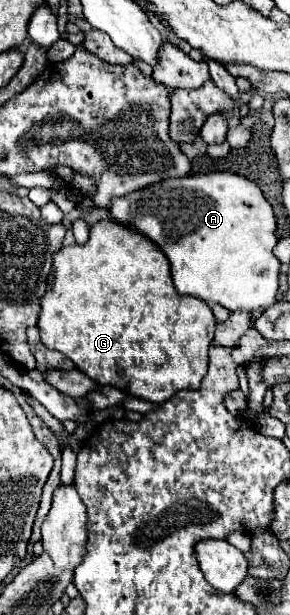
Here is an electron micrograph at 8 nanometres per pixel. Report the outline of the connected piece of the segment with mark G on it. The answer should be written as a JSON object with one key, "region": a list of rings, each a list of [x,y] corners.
{"region":[[[103,220],[91,228],[87,244],[83,244],[83,246],[75,244],[75,246],[67,246],[67,248],[61,248],[59,252],[55,252],[53,274],[51,274],[51,282],[47,286],[45,296],[41,298],[37,328],[41,332],[41,342],[47,348],[59,350],[61,354],[65,354],[69,360],[73,360],[75,368],[85,372],[97,384],[109,384],[109,386],[121,388],[127,394],[137,396],[141,400],[147,400],[153,404],[163,404],[169,398],[173,398],[173,394],[179,390],[197,390],[199,388],[199,384],[207,372],[207,366],[209,366],[209,346],[211,346],[211,340],[215,334],[215,318],[213,318],[213,312],[209,310],[209,306],[205,302],[201,302],[199,298],[177,294],[177,290],[171,282],[171,272],[169,272],[167,260],[163,258],[163,254],[159,254],[159,250],[155,250],[155,246],[151,246],[151,242],[147,242],[147,238],[143,238],[141,234],[135,234],[135,230],[123,230],[123,226],[115,226],[115,222]]]}

